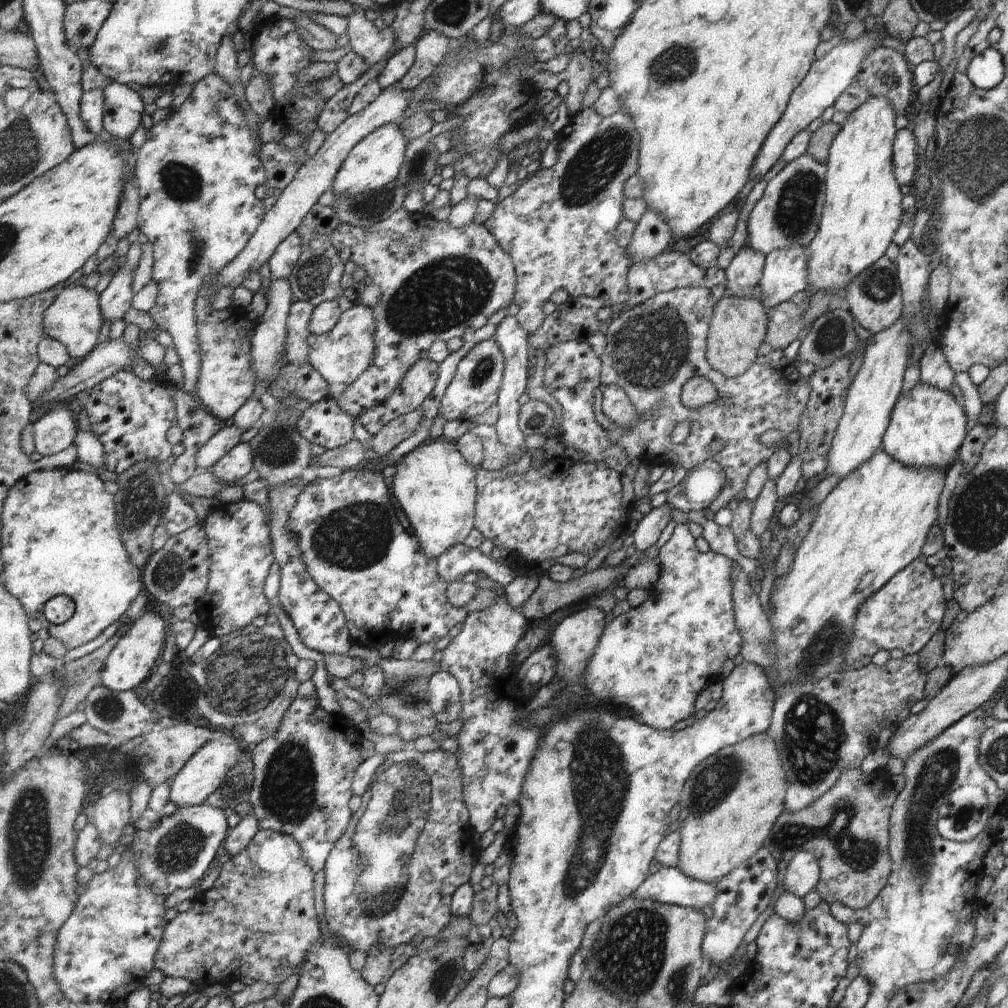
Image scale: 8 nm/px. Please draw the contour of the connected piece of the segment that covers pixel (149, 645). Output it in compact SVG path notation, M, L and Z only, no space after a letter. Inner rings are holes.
M145 612L145 616L135 620L131 630L119 640L119 644L111 652L103 670L103 686L115 692L131 692L131 690L139 692L157 670L157 660L161 656L163 646L167 644L165 638L167 638L165 620L155 612Z

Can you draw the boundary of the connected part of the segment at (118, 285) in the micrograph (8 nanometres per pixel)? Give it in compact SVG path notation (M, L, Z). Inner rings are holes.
M139 242L131 244L129 256L127 256L127 266L113 278L111 286L101 294L101 312L107 322L117 322L123 320L125 314L131 310L131 300L135 296L133 292L133 272L141 264L143 248Z

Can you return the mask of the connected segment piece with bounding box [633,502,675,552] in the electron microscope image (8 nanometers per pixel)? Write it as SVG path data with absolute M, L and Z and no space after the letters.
M665 502L659 508L653 508L651 512L647 512L639 520L639 524L637 524L635 532L633 532L633 546L635 546L635 550L645 552L649 546L653 546L657 542L661 530L671 520L671 510L673 508L675 508L673 504Z

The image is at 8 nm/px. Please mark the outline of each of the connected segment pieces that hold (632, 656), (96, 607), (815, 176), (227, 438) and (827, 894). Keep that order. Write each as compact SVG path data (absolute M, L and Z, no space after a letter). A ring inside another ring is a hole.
M685 524L673 528L671 538L659 548L659 578L653 584L653 600L647 598L641 606L629 610L627 614L615 616L605 622L605 630L599 638L595 654L589 658L585 688L587 696L595 696L597 704L611 700L611 704L625 706L637 714L641 724L655 730L671 730L679 720L693 720L693 702L699 692L719 682L721 666L729 658L741 652L741 636L737 634L733 620L733 600L731 600L731 570L735 562L721 554L701 554L695 548L695 538L689 534Z
M57 468L57 470L41 470L29 474L25 480L19 480L9 490L3 512L3 544L1 544L1 560L3 572L1 580L7 584L9 592L17 596L31 618L39 620L49 636L63 642L67 650L75 650L85 646L103 634L113 622L117 622L135 598L145 590L143 570L133 564L129 550L123 544L119 522L117 522L117 498L109 494L105 482L89 472L73 470L73 468ZM65 594L75 602L75 614L61 626L47 622L45 604Z
M803 154L789 162L775 178L765 186L763 196L755 202L747 218L747 240L745 246L753 252L769 256L775 250L785 248L807 248L819 228L823 204L825 204L825 174L827 166L819 164L811 156Z
M231 424L231 426L223 426L223 430L213 436L209 440L209 444L203 446L203 450L199 452L199 470L201 472L211 472L213 466L217 466L217 462L227 454L231 452L237 444L241 444L241 436L243 436L243 428L237 426L237 424Z
M861 768L845 770L819 800L813 800L813 804L805 806L799 812L781 812L781 816L771 826L763 848L773 856L779 878L781 874L787 872L787 864L795 852L811 852L817 858L821 872L819 882L815 886L815 892L821 896L821 902L827 902L829 906L833 902L841 902L847 908L861 910L877 898L877 894L887 884L887 878L891 874L891 858L887 844L889 844L889 816L895 798L897 794L893 792L891 786L891 774L885 768L877 768L871 774L863 774Z

